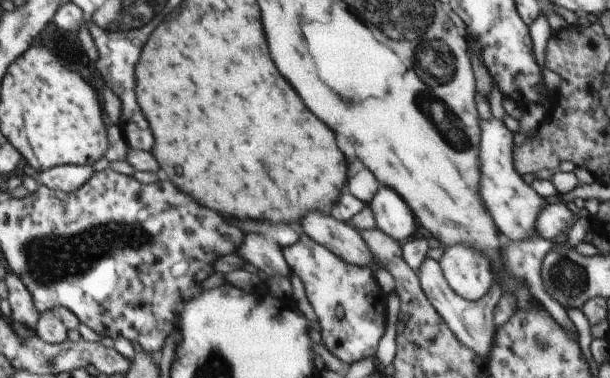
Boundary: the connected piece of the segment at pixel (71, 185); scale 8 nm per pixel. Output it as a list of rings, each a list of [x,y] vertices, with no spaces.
[[[58,165],[39,173],[37,183],[53,191],[76,192],[84,186],[94,174],[93,166]]]

